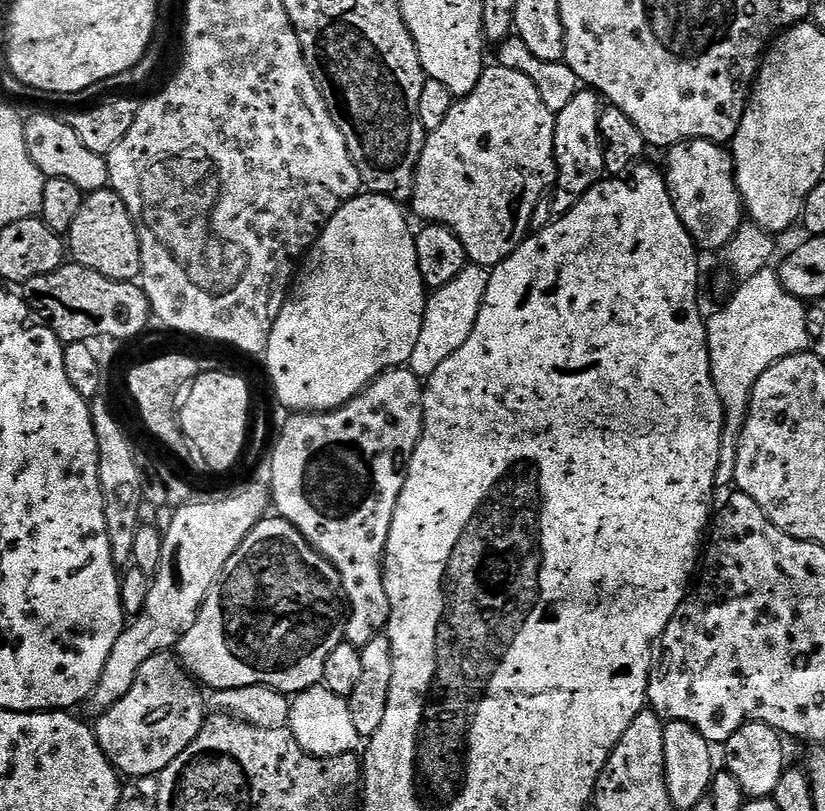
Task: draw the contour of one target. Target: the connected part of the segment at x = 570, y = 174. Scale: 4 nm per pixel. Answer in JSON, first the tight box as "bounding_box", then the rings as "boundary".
{"bounding_box":[532,90,604,228],"boundary":[[[579,90],[561,112],[556,113],[554,150],[556,151],[556,182],[540,195],[532,215],[532,228],[545,228],[559,216],[564,216],[595,184],[600,183],[604,171],[604,141],[600,138],[602,100],[591,90]]]}

